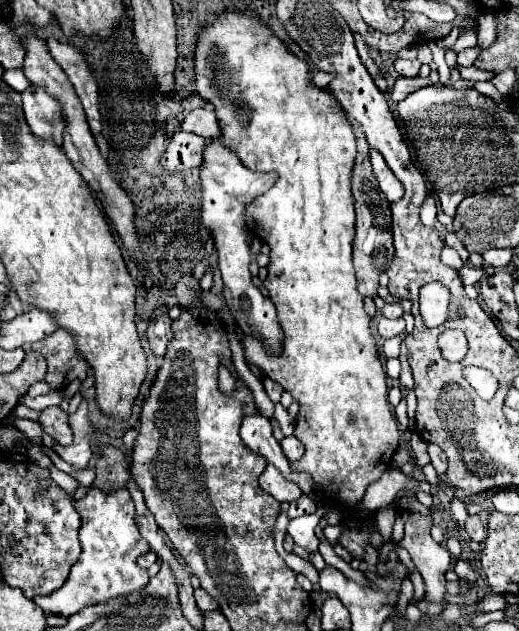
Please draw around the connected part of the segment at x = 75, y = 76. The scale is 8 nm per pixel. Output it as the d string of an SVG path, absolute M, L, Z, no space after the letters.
M52 37L48 39L48 51L50 51L52 59L64 69L64 73L72 81L76 95L82 101L82 107L84 107L84 113L86 113L92 133L94 135L100 133L102 121L100 121L100 111L98 111L98 83L94 79L90 65L86 63L84 55L76 47L58 43Z

